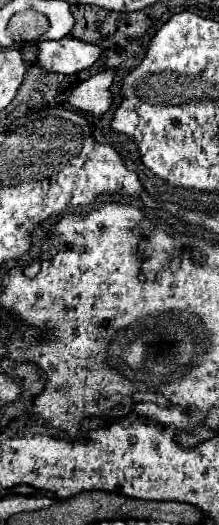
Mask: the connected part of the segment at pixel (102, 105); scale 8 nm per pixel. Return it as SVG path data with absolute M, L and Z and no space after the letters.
M110 70L96 74L88 80L84 80L82 84L78 84L70 98L68 104L82 114L92 114L92 116L100 116L110 108L110 84L112 84L114 74Z

